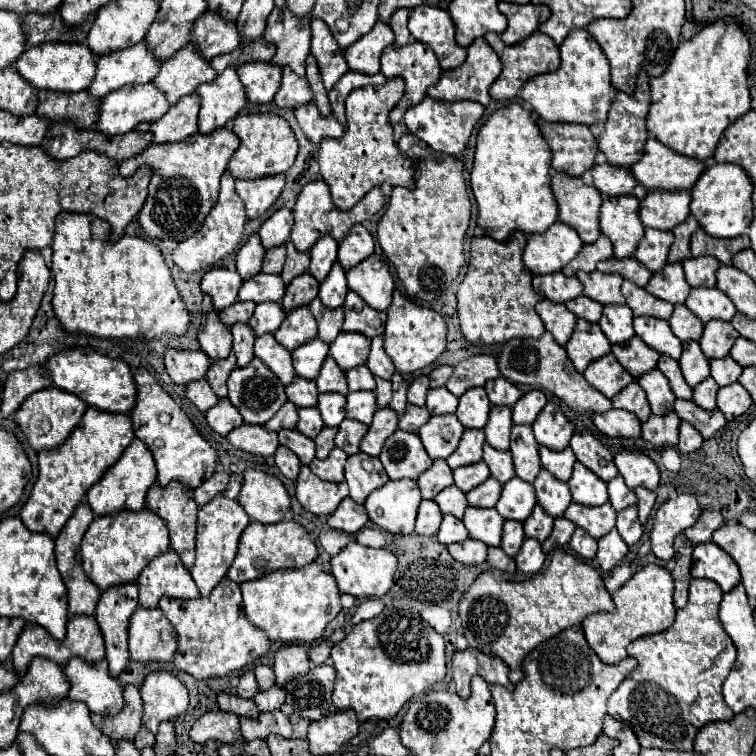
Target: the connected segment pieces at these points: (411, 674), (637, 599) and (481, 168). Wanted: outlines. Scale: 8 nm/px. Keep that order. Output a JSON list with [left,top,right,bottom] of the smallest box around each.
[[332,609,446,723],[582,563,676,665],[470,103,558,241]]

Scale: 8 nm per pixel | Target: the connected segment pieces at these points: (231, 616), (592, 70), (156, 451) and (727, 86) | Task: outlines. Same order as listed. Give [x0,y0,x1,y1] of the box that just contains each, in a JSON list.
[[160,577,270,679],[522,31,612,125],[132,367,218,489],[646,17,752,161]]

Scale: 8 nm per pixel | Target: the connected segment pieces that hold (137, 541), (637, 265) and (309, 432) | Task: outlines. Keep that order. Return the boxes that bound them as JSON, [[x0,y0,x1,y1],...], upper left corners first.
[[82,507,170,591],[598,257,650,287],[296,407,324,439]]

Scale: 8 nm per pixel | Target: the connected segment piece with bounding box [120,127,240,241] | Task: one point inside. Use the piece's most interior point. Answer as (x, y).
(184, 187)

